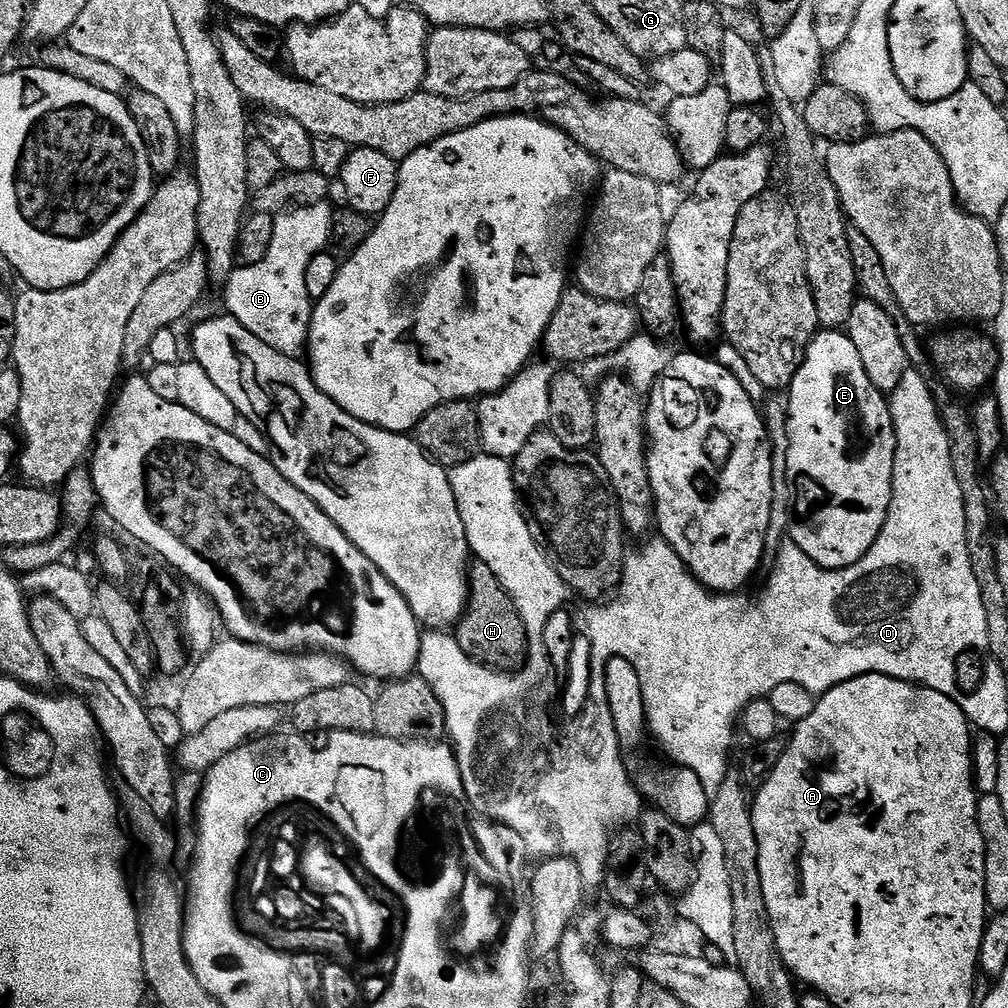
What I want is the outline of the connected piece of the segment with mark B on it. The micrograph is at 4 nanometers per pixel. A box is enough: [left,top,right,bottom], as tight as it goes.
[222,202,334,358]

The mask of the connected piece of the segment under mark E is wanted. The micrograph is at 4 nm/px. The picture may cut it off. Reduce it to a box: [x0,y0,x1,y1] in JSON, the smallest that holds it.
[786,330,896,568]

